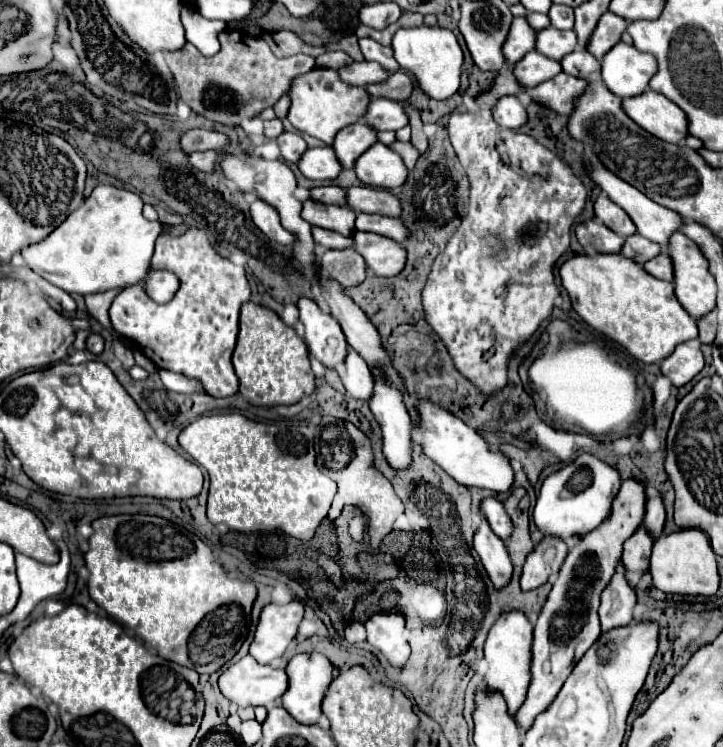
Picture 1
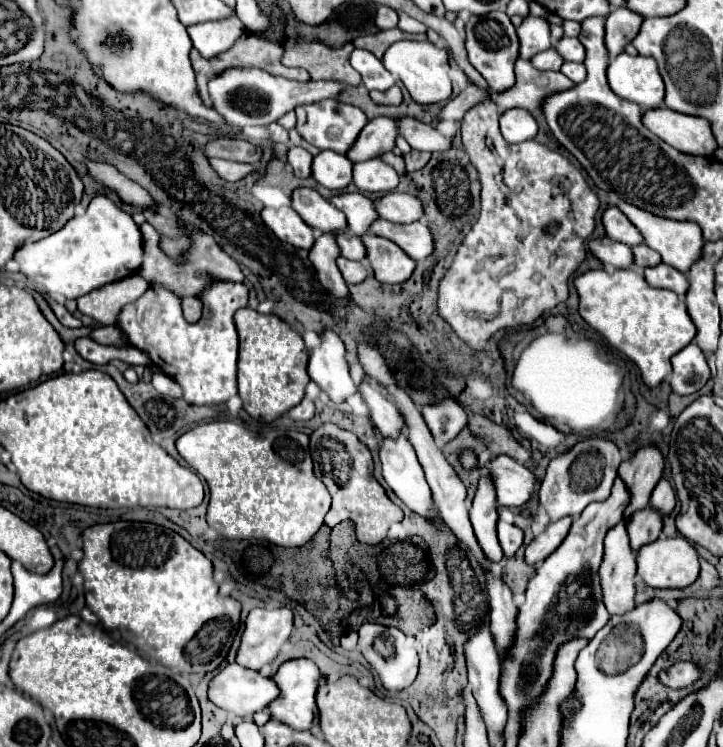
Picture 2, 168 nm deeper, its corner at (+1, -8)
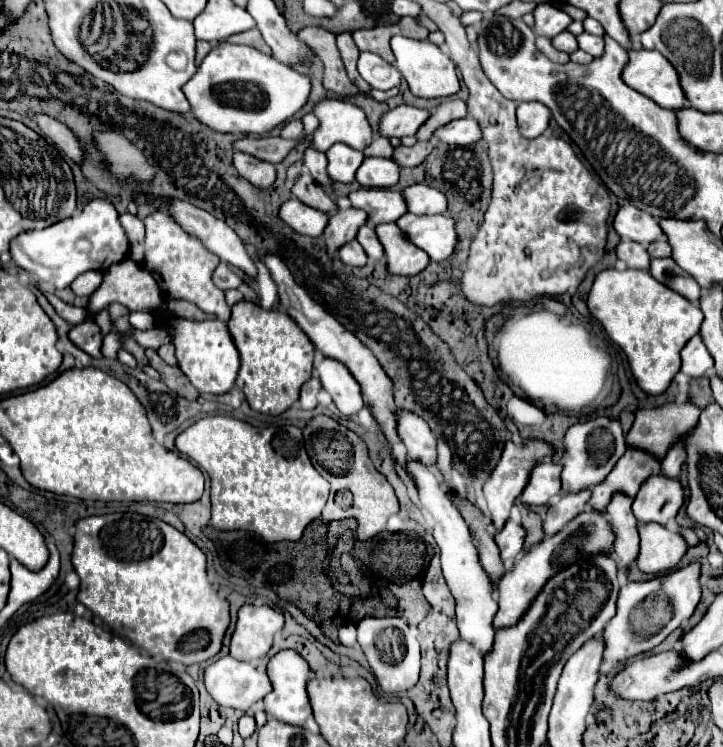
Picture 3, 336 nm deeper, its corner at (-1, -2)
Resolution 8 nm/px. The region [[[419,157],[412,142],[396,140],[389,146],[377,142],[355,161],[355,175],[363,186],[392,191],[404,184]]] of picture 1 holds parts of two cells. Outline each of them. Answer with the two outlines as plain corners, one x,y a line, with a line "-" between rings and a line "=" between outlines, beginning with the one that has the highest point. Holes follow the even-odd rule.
396,140
392,145
389,145
389,149
400,155
407,170
413,169
416,160
420,157
420,153
413,147
412,142
403,143
402,141
=
380,142
358,157
354,169
363,186
391,191
404,184
409,173
400,155

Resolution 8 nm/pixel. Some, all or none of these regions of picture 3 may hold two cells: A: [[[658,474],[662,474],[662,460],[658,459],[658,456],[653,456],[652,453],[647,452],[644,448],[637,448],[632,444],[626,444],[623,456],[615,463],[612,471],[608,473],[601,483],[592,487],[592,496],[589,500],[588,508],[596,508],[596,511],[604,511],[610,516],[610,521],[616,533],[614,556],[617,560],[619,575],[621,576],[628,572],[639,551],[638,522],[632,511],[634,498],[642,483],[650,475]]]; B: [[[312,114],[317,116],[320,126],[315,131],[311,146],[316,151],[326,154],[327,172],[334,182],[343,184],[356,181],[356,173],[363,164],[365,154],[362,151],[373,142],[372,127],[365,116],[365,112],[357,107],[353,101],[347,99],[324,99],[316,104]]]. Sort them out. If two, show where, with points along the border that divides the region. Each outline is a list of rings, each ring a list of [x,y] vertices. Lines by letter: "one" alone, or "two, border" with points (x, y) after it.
A: two, border (633, 498), (624, 491), (616, 491), (610, 497), (605, 508), (606, 511)
B: two, border (361, 151), (352, 148), (344, 142), (335, 142), (326, 153)

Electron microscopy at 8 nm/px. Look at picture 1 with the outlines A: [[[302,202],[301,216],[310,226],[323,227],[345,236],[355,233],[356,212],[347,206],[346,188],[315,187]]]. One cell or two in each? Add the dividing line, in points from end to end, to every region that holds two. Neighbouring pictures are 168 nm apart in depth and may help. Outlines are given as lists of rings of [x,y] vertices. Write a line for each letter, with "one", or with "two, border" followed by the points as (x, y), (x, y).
A: two, border (309, 198), (311, 197), (325, 203), (346, 206)

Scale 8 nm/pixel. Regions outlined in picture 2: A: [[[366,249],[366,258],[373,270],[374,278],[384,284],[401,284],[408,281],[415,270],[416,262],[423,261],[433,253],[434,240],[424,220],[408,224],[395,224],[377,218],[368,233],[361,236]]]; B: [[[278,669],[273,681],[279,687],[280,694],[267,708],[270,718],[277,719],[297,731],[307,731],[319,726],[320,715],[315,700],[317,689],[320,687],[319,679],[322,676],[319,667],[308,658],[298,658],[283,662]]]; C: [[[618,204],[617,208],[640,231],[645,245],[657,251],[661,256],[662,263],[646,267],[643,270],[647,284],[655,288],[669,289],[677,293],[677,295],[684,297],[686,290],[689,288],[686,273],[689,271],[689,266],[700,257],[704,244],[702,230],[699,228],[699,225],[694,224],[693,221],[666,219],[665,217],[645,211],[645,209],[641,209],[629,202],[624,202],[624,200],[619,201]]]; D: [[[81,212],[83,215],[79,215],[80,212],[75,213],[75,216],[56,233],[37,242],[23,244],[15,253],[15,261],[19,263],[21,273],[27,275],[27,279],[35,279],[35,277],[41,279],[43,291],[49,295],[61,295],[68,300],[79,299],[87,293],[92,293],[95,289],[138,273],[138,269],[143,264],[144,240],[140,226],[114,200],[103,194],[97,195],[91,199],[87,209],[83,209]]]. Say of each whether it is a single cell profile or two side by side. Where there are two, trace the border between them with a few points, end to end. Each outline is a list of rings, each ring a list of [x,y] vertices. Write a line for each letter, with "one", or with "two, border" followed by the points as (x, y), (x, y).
A: two, border (368, 233), (370, 232), (392, 240), (415, 262)
B: one
C: two, border (662, 262), (664, 261), (674, 266), (685, 274)
D: one

